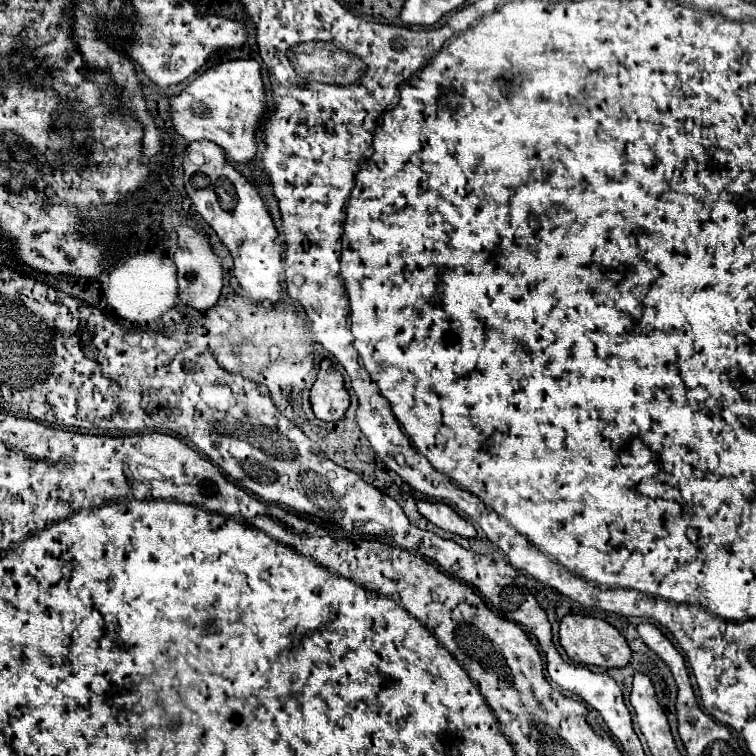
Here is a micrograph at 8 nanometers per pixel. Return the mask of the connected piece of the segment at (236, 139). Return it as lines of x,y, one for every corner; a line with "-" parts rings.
228,60
222,62
210,70
206,70
204,74
200,74
192,84
188,84
178,96
170,98
170,120
174,130
186,140
186,142
200,142
200,140
208,140
218,144
226,156
238,164
248,164
252,160
252,156
258,150
256,144
256,124
264,112
264,88
262,88
262,78
260,78
260,66
256,60

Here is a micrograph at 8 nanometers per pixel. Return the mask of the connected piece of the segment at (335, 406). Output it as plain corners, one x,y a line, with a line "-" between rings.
324,360
318,372
318,378
310,392
310,404
314,414
324,422
336,422
344,418
344,412
350,406
350,396
344,388
344,378
338,370
330,368
330,362

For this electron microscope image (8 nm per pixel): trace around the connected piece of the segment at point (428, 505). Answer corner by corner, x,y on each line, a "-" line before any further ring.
418,500
416,506
418,506
418,512
428,522
432,522
434,526
438,526
442,530
452,532
452,534
458,534
462,538
474,538
476,536
476,528
468,520
464,520
460,514
456,514
448,504
444,504
444,502

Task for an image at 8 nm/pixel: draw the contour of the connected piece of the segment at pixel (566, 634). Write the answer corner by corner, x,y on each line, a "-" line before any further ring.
568,614
560,622
560,644
566,650
568,658
576,664
590,664
600,668
622,668
630,662
630,646
626,644
626,638
608,622
592,618
592,616
580,616
580,614

